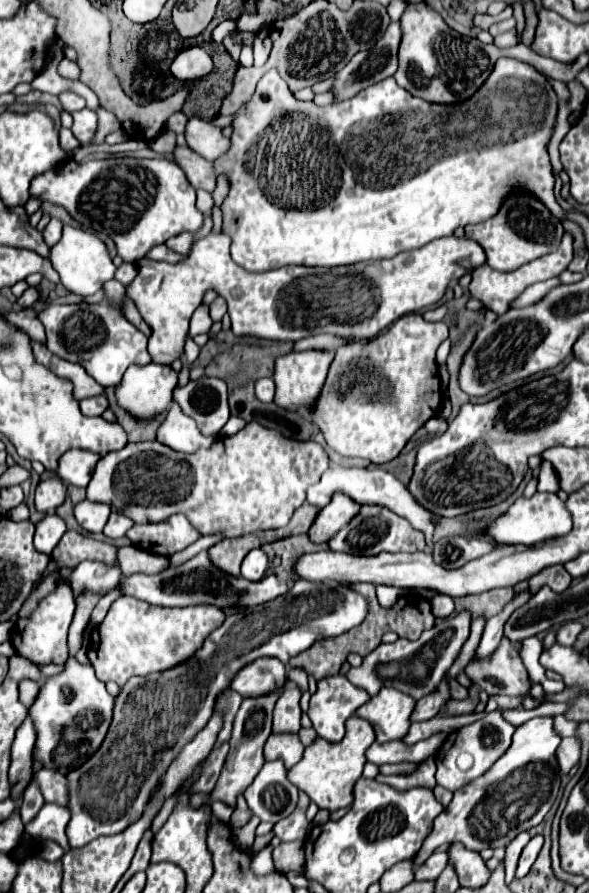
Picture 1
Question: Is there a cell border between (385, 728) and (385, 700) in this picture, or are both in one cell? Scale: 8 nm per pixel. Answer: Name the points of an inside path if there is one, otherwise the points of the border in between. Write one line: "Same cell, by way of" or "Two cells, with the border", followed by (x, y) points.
Same cell, by way of (384, 713)

